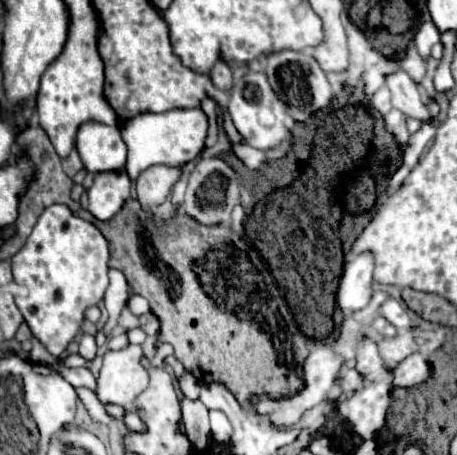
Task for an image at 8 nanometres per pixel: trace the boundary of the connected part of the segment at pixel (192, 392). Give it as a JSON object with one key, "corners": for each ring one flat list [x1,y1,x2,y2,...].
{"corners":[[169,358,169,364,173,366,177,378,179,378,179,386,181,386,181,392,187,396,187,398,199,398,199,382,173,358]]}

